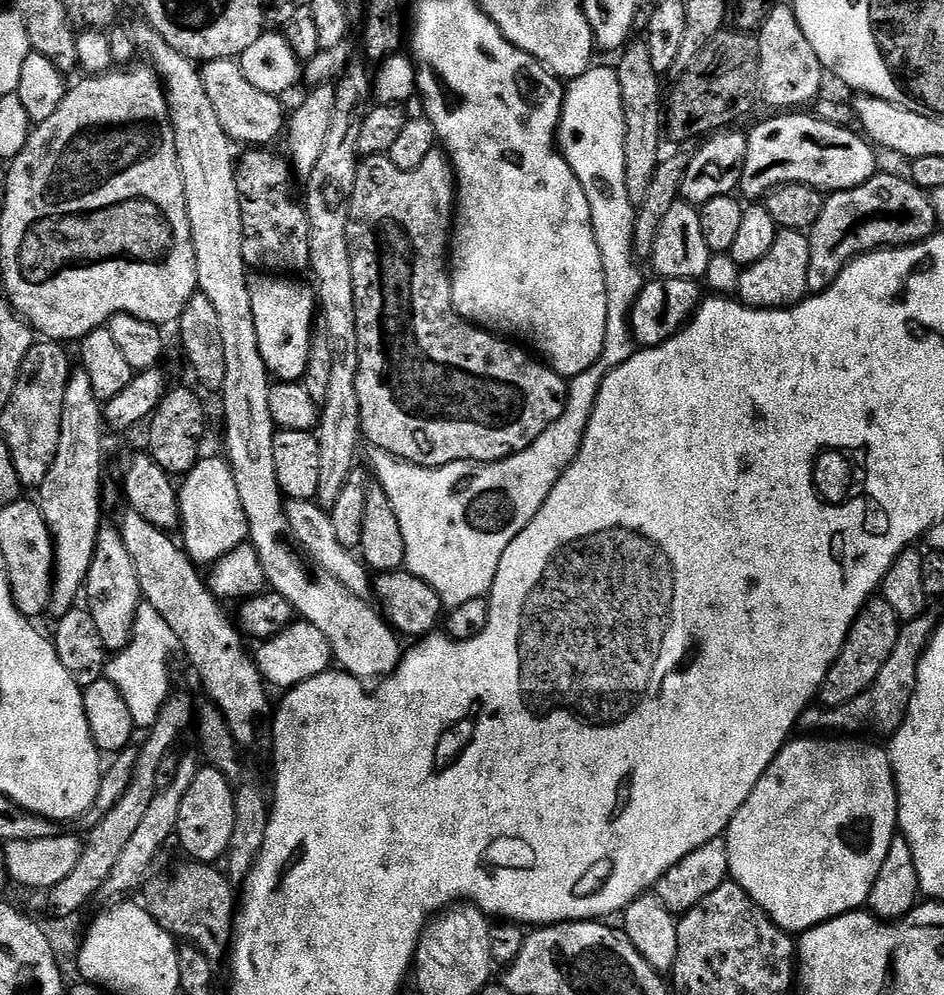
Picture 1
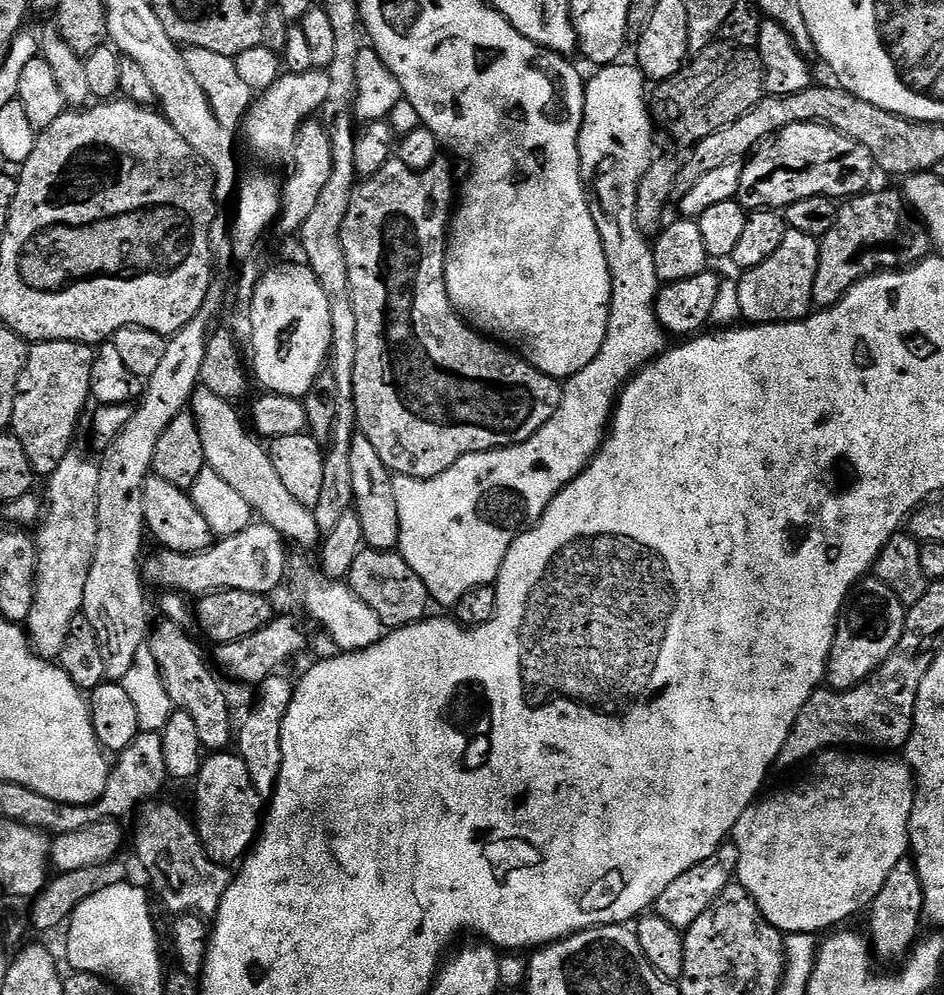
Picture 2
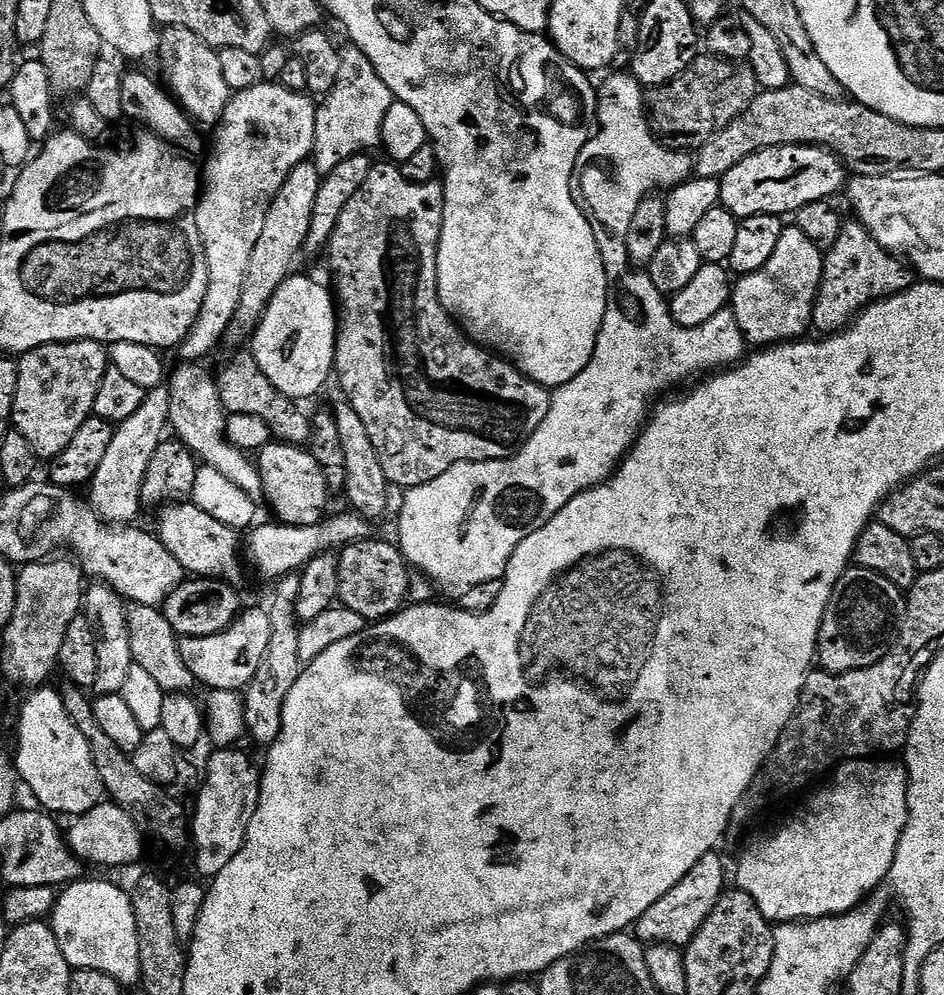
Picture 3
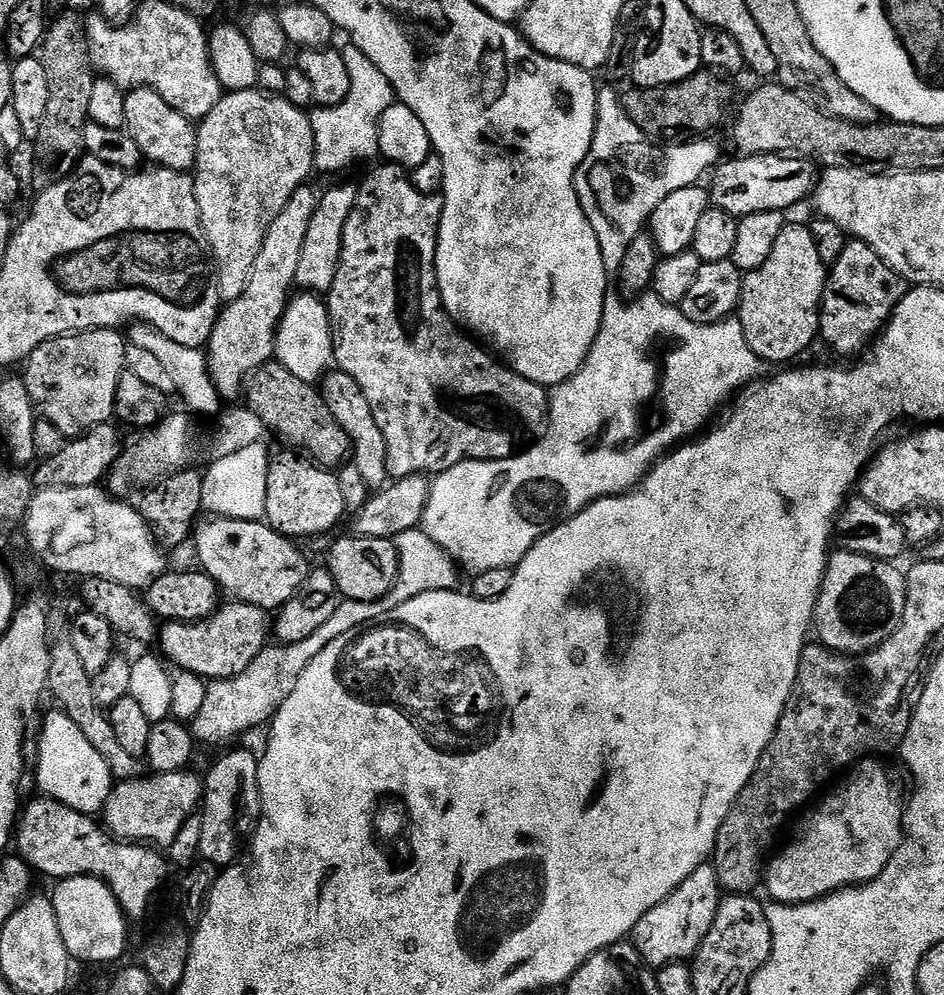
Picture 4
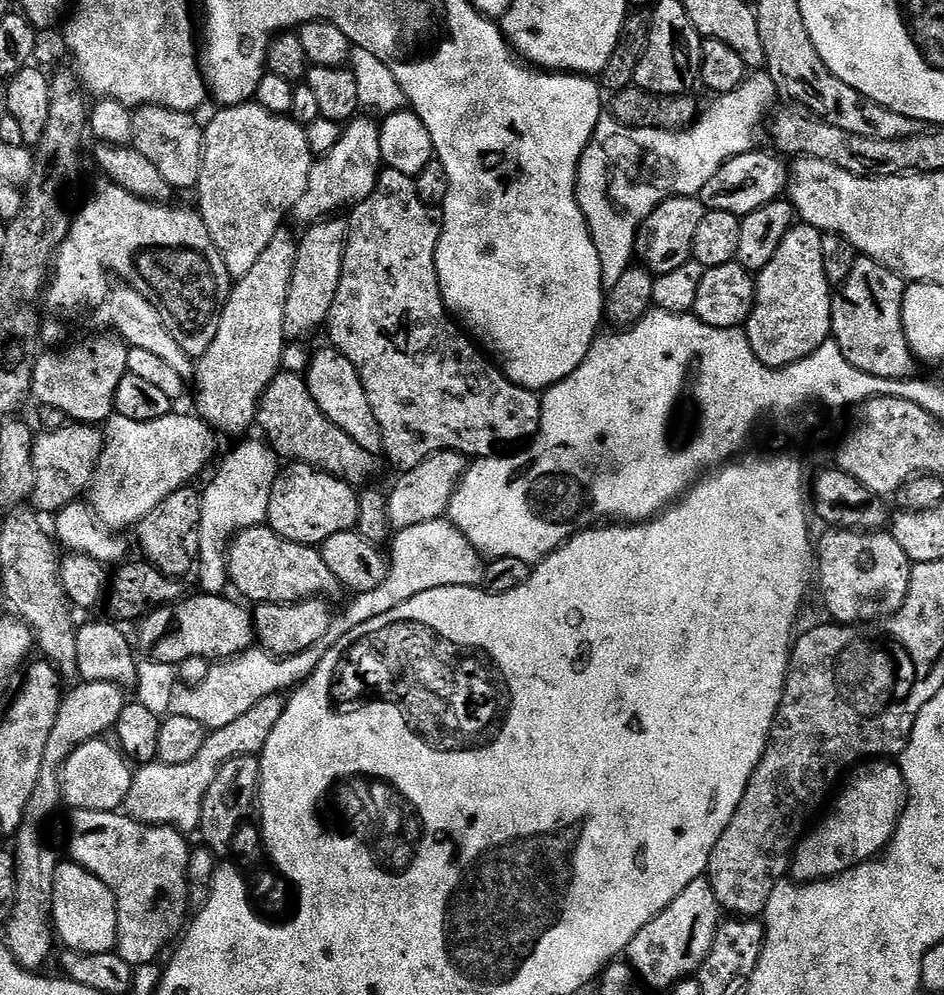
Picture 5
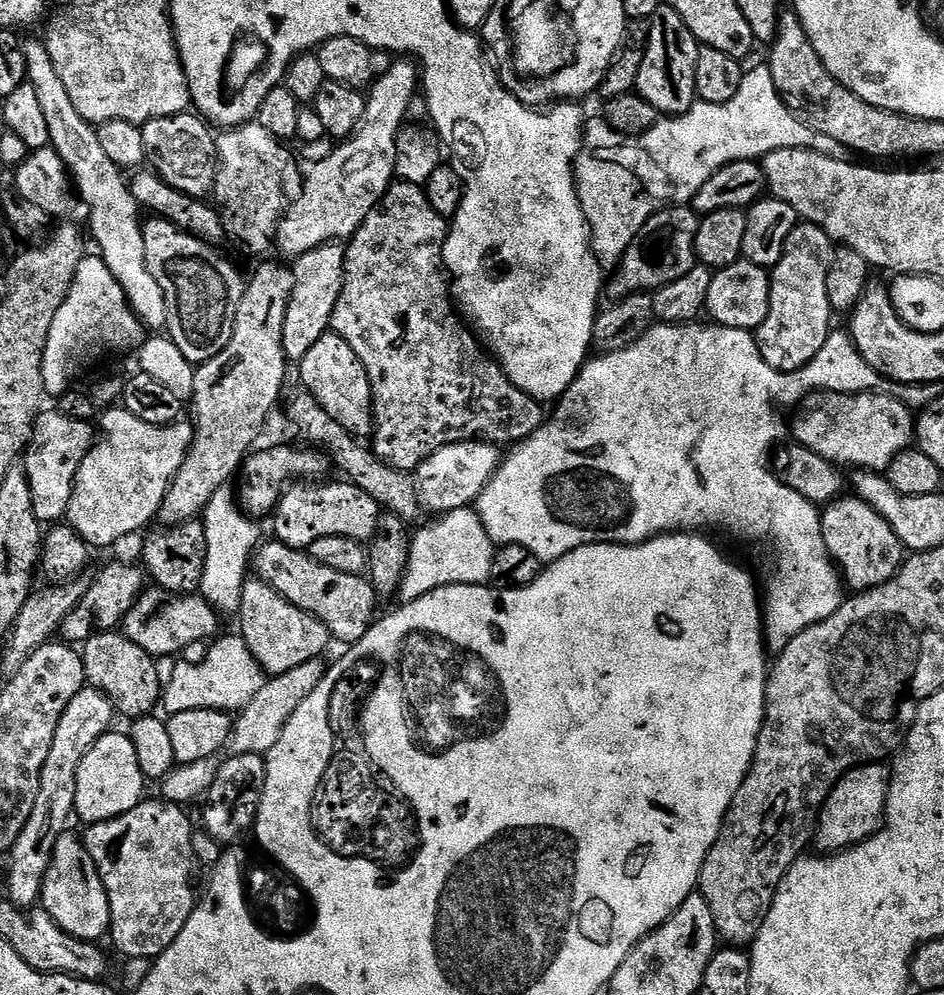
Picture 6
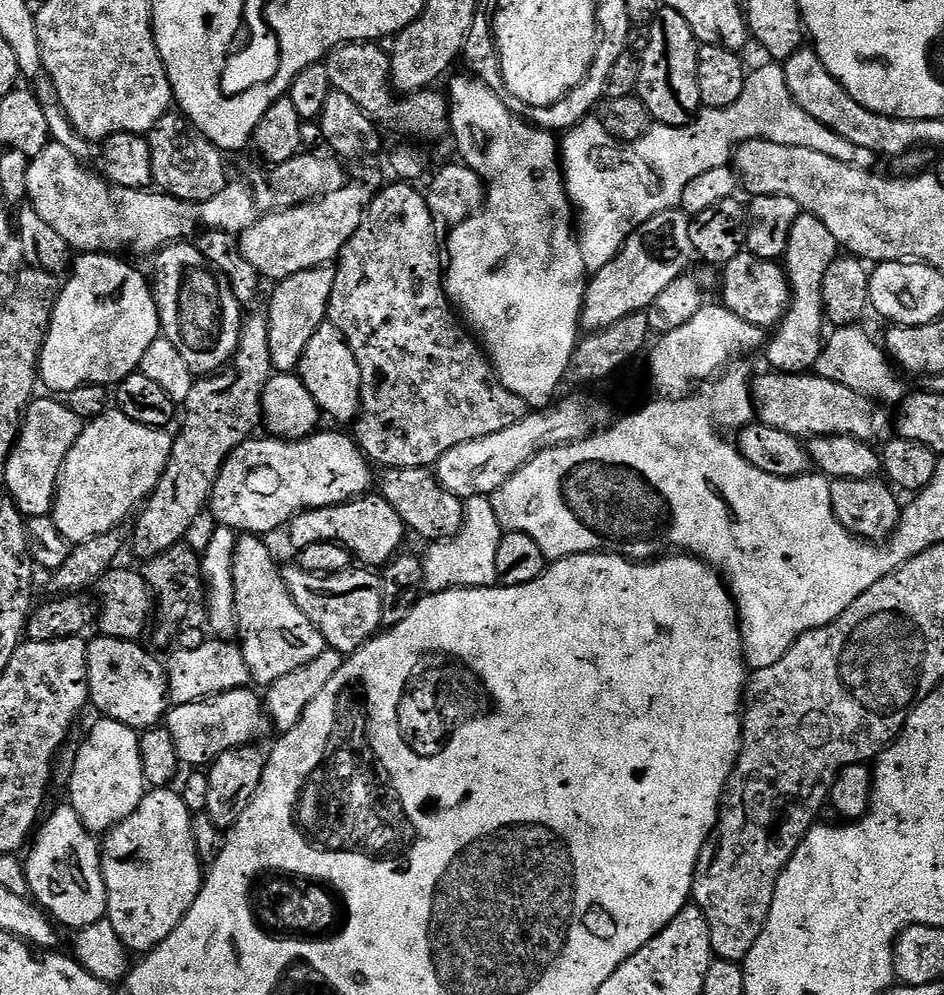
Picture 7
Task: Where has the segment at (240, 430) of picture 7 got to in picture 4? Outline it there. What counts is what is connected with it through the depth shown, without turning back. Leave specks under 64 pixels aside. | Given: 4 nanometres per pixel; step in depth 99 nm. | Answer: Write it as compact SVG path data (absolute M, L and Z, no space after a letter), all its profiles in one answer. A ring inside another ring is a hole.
M305 186L294 190L290 202L282 206L282 212L262 242L258 258L254 258L254 270L246 282L246 290L234 302L224 304L216 325L206 345L208 373L221 401L232 402L236 395L241 395L246 381L252 373L257 372L263 364L273 359L276 351L276 332L283 318L289 299L293 295L296 275L298 274L298 257L302 255L302 245L306 242L306 230L310 218L314 218L317 189Z

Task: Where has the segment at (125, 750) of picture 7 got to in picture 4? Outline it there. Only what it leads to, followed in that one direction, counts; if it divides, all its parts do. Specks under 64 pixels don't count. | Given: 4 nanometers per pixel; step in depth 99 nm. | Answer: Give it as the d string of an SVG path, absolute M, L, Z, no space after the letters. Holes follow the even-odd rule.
M52 710L40 728L40 749L36 752L36 780L45 797L57 800L79 812L103 813L114 787L114 777L106 760L65 712Z

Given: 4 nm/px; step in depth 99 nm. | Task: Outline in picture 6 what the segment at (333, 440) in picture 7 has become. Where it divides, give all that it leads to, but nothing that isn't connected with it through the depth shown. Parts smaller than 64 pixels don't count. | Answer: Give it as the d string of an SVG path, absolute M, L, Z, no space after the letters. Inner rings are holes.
M284 444L281 448L264 448L253 451L244 461L239 473L240 488L238 499L241 508L253 518L264 518L264 515L275 513L276 504L293 482L320 482L330 469L330 461L323 451L311 446L291 448Z

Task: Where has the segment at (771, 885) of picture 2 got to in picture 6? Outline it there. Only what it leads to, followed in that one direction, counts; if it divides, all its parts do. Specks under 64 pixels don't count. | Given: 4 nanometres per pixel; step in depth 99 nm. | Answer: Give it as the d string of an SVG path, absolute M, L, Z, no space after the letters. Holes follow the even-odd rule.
M887 763L859 764L845 774L832 788L820 809L820 819L814 833L814 844L821 853L835 854L845 848L868 840L879 832L885 823L884 807L888 797L888 782L892 778L892 769Z

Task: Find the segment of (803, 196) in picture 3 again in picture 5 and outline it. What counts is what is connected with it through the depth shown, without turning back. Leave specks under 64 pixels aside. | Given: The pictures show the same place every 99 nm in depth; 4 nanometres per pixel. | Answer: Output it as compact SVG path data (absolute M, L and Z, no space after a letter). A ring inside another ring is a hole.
M753 150L730 158L718 170L718 174L714 174L714 178L710 178L706 186L702 186L698 199L705 209L729 212L743 218L785 195L790 175L785 161L771 151L768 151L769 153L760 151Z

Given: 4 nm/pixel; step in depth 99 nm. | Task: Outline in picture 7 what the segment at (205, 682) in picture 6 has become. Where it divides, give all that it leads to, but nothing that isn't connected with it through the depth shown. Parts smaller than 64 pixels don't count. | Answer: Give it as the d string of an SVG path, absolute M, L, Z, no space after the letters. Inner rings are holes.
M208 638L203 644L193 648L177 647L172 654L173 656L166 660L166 671L173 705L198 702L205 700L207 696L217 696L230 690L247 688L252 680L240 645L233 641L231 644L228 640Z

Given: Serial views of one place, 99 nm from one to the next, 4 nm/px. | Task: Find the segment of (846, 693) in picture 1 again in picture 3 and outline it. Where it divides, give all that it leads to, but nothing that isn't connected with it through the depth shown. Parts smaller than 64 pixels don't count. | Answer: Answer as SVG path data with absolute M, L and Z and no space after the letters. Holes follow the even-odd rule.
M849 566L838 578L826 606L816 643L819 667L825 672L849 672L874 666L896 643L905 607L905 593L890 578Z

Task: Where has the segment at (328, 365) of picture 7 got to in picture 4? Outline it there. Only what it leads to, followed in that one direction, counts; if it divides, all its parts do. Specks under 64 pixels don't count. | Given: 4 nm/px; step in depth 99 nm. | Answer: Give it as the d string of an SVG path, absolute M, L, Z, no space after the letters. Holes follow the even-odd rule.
M339 370L329 371L323 377L318 391L323 396L334 422L338 422L338 426L342 426L342 430L348 435L350 460L351 463L356 463L357 474L372 487L372 490L379 489L389 479L386 466L388 451L382 438L382 430L378 430L378 422L374 422L370 402L366 402L358 384L348 374Z

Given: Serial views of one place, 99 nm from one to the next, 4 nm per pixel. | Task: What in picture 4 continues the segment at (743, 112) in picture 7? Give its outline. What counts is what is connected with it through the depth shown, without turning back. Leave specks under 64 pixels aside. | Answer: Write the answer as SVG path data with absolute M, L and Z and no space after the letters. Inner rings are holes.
M604 87L597 91L596 137L592 140L586 158L578 166L575 186L582 210L598 238L603 265L610 278L617 277L630 244L637 235L645 231L653 210L659 206L662 198L670 198L674 190L699 185L703 181L700 179L704 175L707 177L717 167L721 159L719 156L720 148L712 138L696 138L691 142L657 142L653 137L647 136L626 114L619 91L616 93L614 89Z

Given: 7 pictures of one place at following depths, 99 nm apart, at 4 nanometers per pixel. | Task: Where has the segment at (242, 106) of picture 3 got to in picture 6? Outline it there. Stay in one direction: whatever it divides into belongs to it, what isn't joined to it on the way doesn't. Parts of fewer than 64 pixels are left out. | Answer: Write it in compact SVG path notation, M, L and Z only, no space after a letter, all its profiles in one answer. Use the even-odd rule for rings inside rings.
M257 122L229 128L216 136L215 207L224 221L229 241L241 244L248 252L264 252L274 244L276 227L292 201L304 188L302 168L296 165L289 145Z

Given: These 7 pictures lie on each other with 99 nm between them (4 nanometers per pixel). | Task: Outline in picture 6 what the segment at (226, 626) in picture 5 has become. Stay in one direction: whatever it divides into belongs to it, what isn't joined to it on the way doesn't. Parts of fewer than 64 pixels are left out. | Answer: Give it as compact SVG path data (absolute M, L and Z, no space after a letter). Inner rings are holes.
M145 587L144 592L130 606L122 625L122 634L142 646L154 658L172 658L180 654L192 642L208 642L221 631L220 620L215 608L205 602L199 594L177 594L164 588Z

